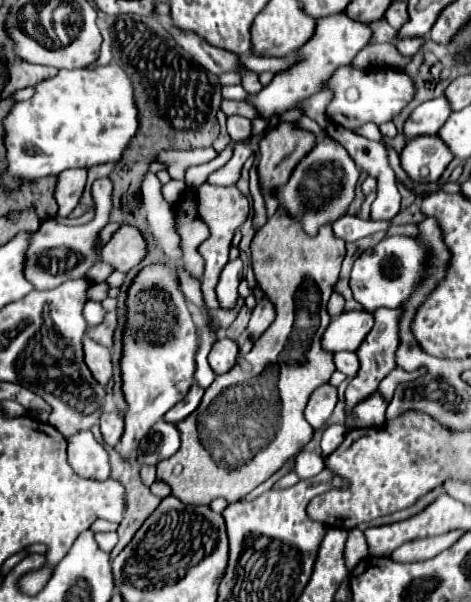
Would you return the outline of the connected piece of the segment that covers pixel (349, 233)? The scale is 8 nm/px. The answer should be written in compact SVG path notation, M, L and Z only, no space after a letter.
M344 214L332 226L334 226L334 234L338 238L342 238L344 242L354 242L354 240L370 236L374 232L380 232L380 230L386 232L390 228L390 222L380 222L380 226L374 226L374 222L366 222L366 220L360 220L358 216Z

